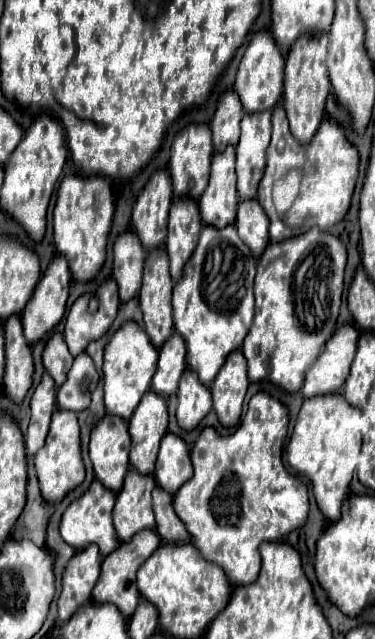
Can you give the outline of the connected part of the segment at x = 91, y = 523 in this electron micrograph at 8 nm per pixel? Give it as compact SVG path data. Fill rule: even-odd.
M93 480L89 490L65 510L61 524L59 524L61 538L77 550L87 548L89 544L97 544L101 550L101 556L107 556L109 552L113 552L119 546L119 540L115 536L115 528L113 528L113 518L111 518L113 504L115 504L115 492L107 490L99 480Z

